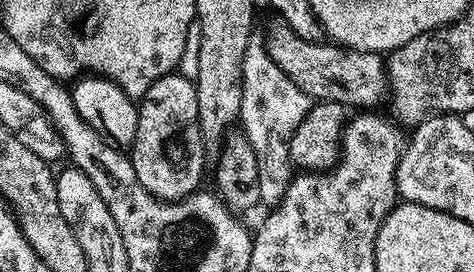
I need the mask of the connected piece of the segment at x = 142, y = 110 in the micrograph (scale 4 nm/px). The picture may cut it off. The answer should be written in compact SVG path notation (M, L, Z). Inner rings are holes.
M179 72L165 74L139 99L137 108L139 128L135 132L135 140L131 147L131 161L135 168L135 176L139 176L139 184L147 188L162 202L177 202L188 194L194 193L205 174L205 153L207 147L201 139L199 128L199 100L194 79L184 78Z

